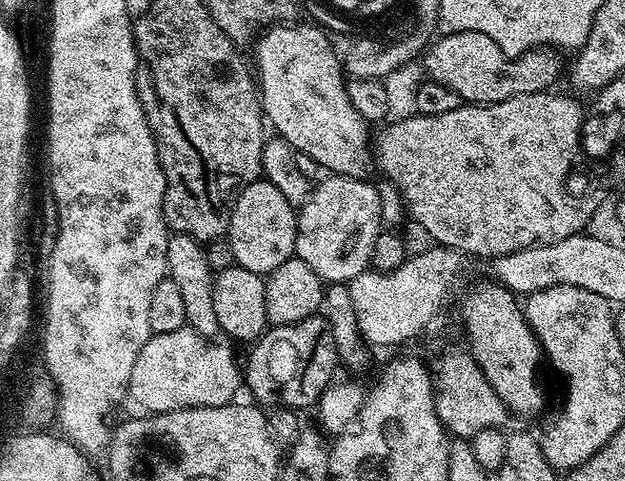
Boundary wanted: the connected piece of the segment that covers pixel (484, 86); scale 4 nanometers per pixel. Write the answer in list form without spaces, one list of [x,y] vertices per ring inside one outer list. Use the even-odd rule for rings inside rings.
[[[453,31],[440,37],[427,48],[422,59],[428,70],[427,78],[446,85],[468,105],[497,103],[510,97],[555,88],[560,70],[566,67],[566,63],[560,60],[561,52],[551,45],[533,47],[524,55],[509,57],[500,52],[499,45],[486,37],[486,33]]]

